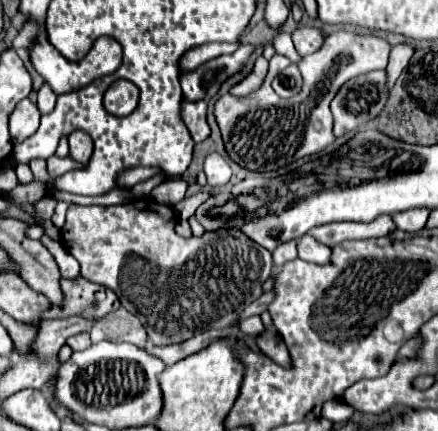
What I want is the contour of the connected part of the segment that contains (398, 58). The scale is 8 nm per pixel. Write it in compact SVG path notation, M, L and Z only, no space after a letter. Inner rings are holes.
M398 44L392 48L390 52L390 62L388 62L388 88L392 88L392 84L396 82L396 78L400 76L400 72L408 66L408 60L412 58L414 48L410 44Z

